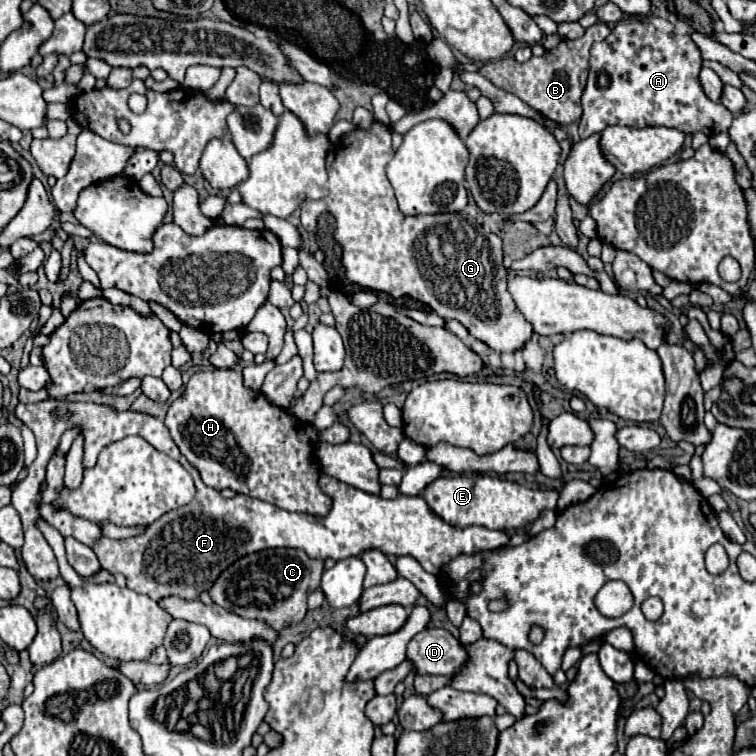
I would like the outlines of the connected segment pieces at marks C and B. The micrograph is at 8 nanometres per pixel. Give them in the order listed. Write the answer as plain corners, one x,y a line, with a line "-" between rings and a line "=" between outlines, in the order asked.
275,548
261,550
253,556
245,556
237,560
231,568
227,568
217,584
209,590
209,596
221,608
235,612
243,618
265,620
277,628
277,632
289,624
297,624
307,614
307,596
319,588
323,574
323,560
309,558
303,550
=
603,22
587,28
587,32
577,40
561,40
561,44
553,50
547,50
541,58
531,56
527,62
519,64
511,56
505,56
495,62
487,62
481,66
479,74
491,80
497,88
515,94
531,108
543,112
553,118
561,126
569,126
581,118
581,94
585,90
587,74
589,74
589,50
595,42
601,42
609,36
611,28

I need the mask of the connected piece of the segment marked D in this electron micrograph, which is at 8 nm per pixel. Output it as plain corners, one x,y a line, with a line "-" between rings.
425,628
407,644
407,660
413,662
415,674
455,678
469,660
461,642
445,628

